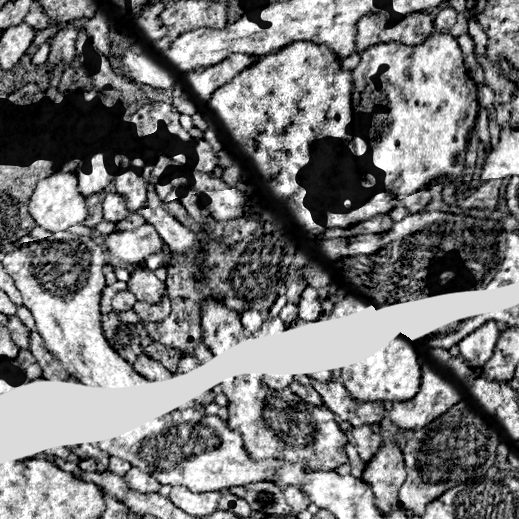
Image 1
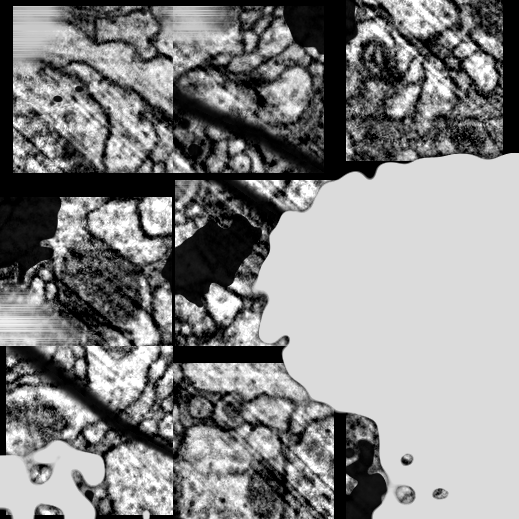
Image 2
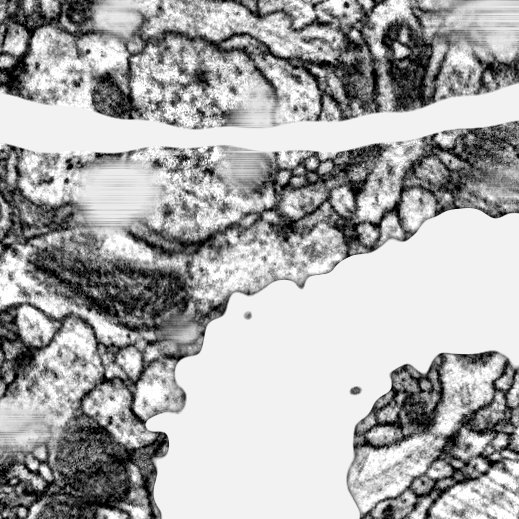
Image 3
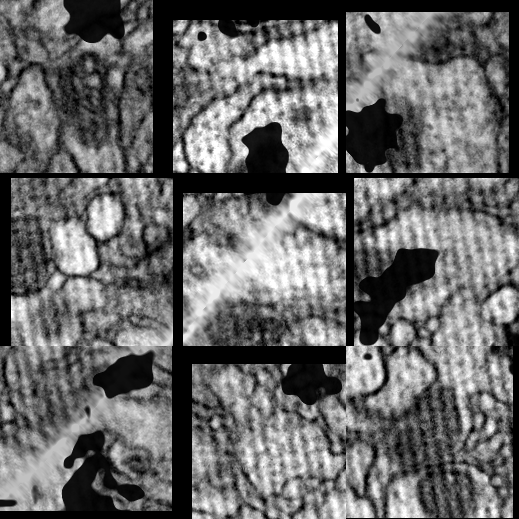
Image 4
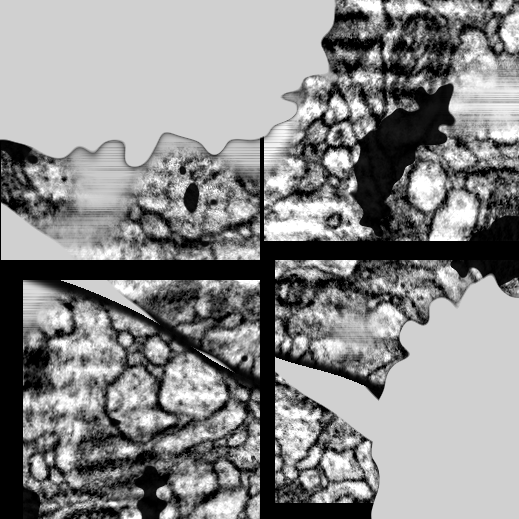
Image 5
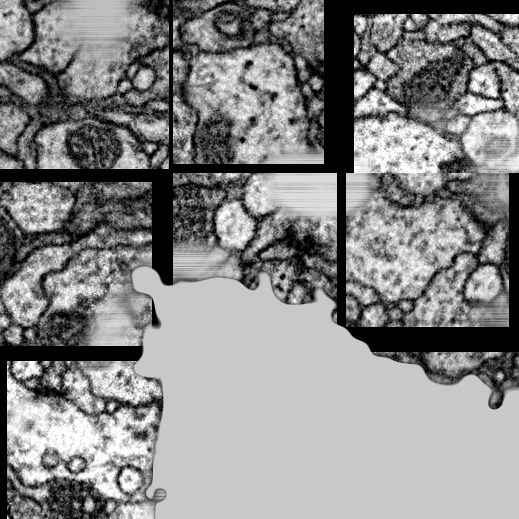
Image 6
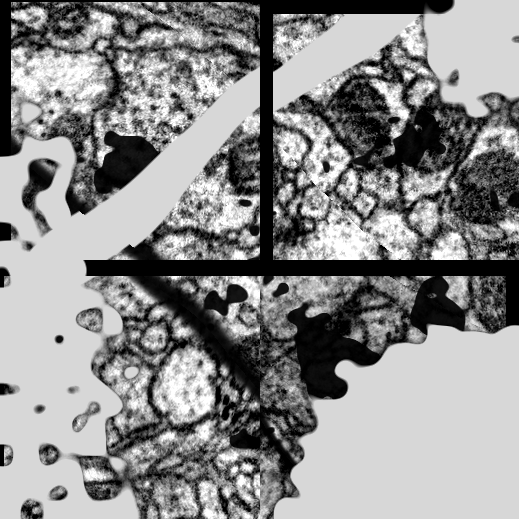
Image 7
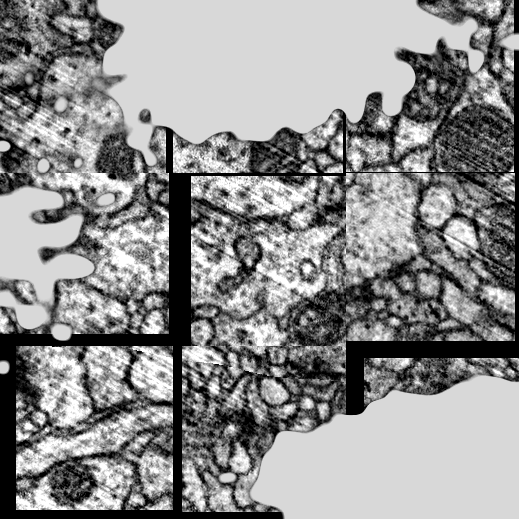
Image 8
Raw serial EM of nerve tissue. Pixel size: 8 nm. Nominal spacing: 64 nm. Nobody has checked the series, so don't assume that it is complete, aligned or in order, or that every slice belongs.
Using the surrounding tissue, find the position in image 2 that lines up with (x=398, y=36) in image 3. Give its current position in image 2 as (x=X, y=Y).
(x=376, y=57)

